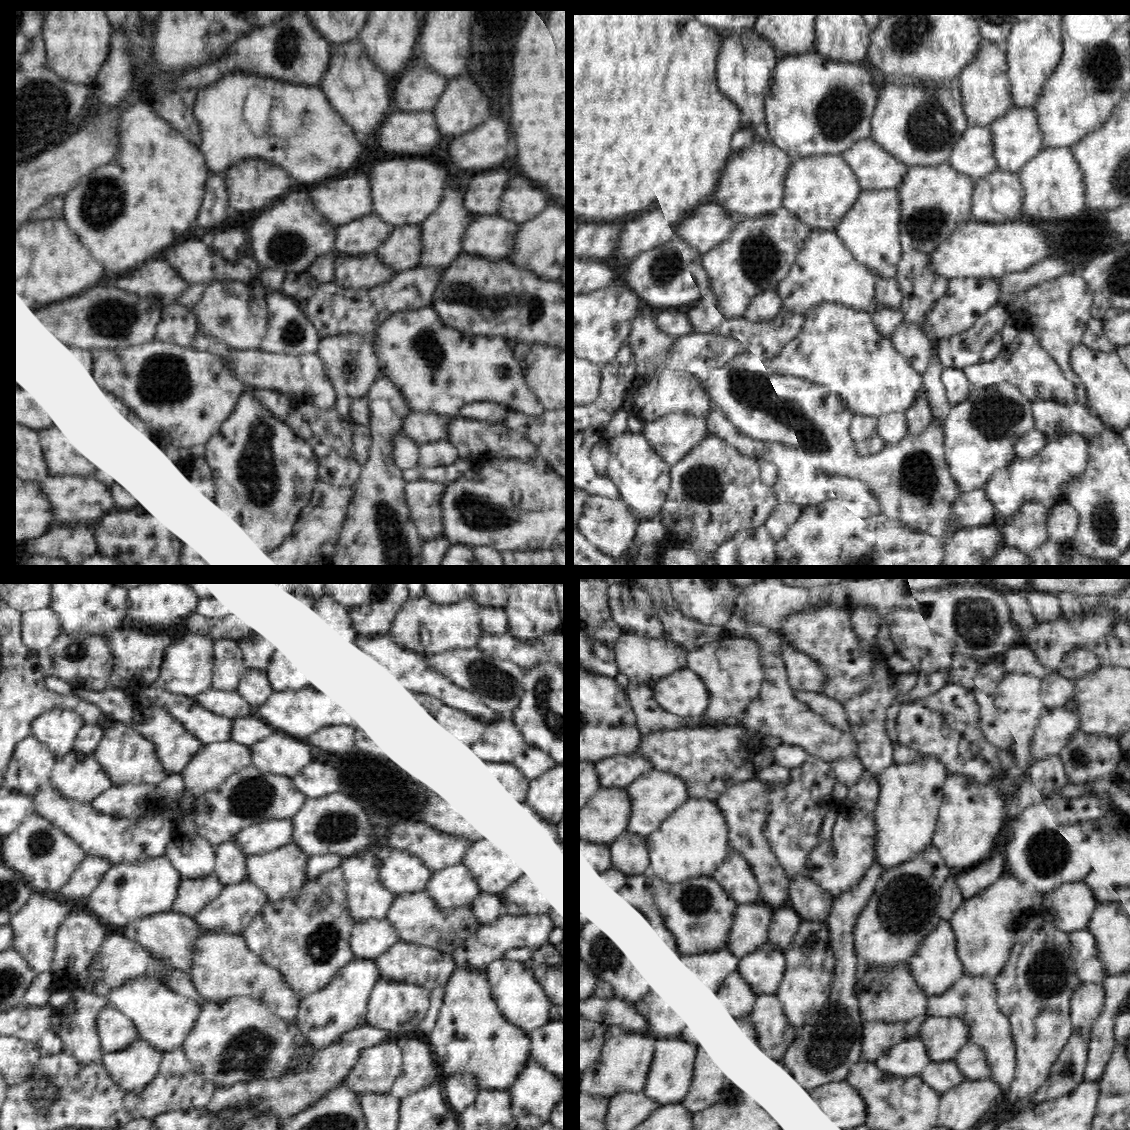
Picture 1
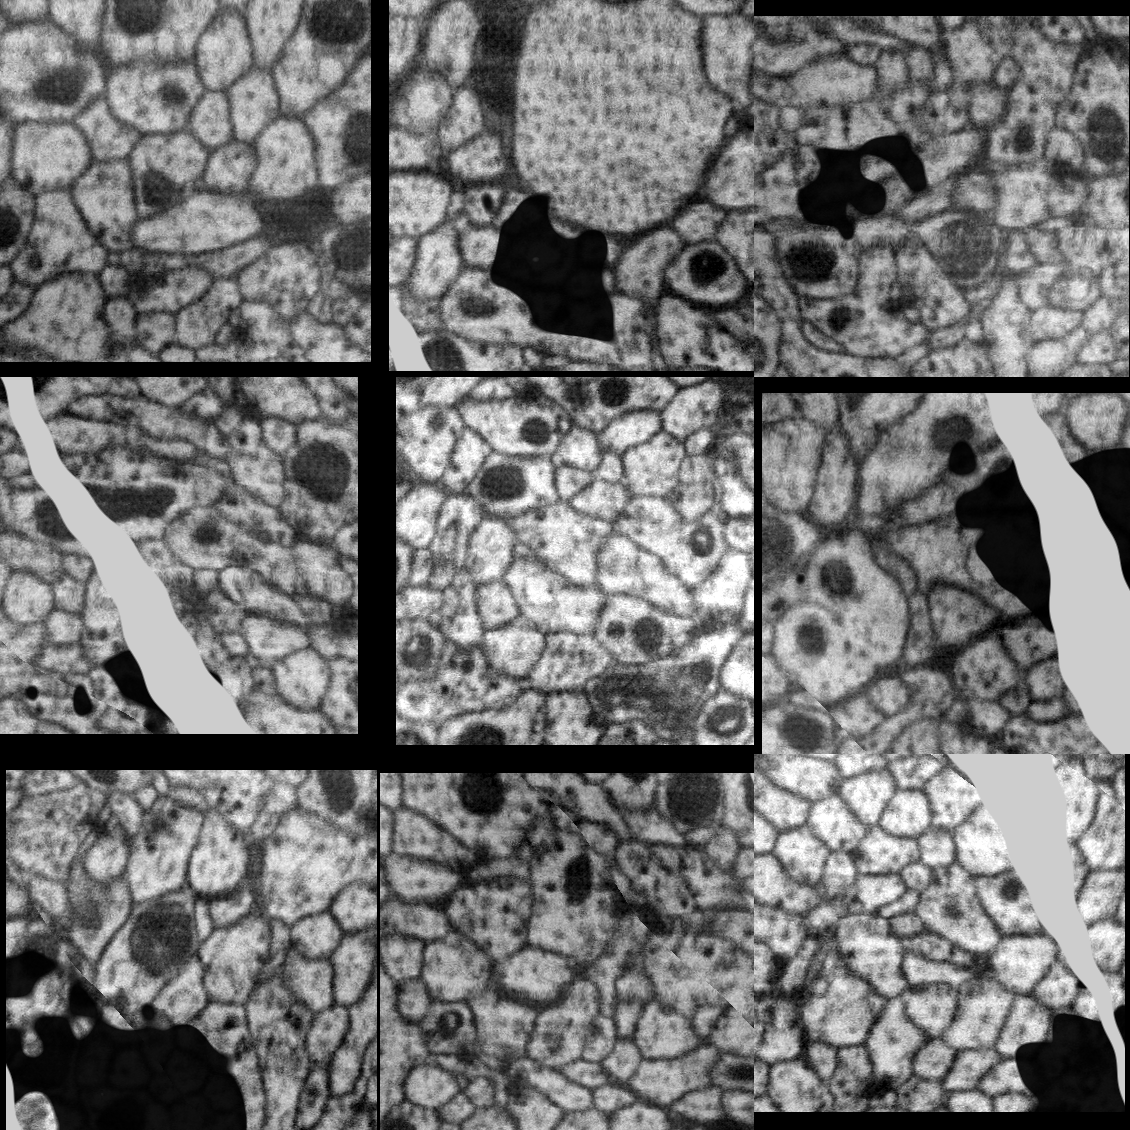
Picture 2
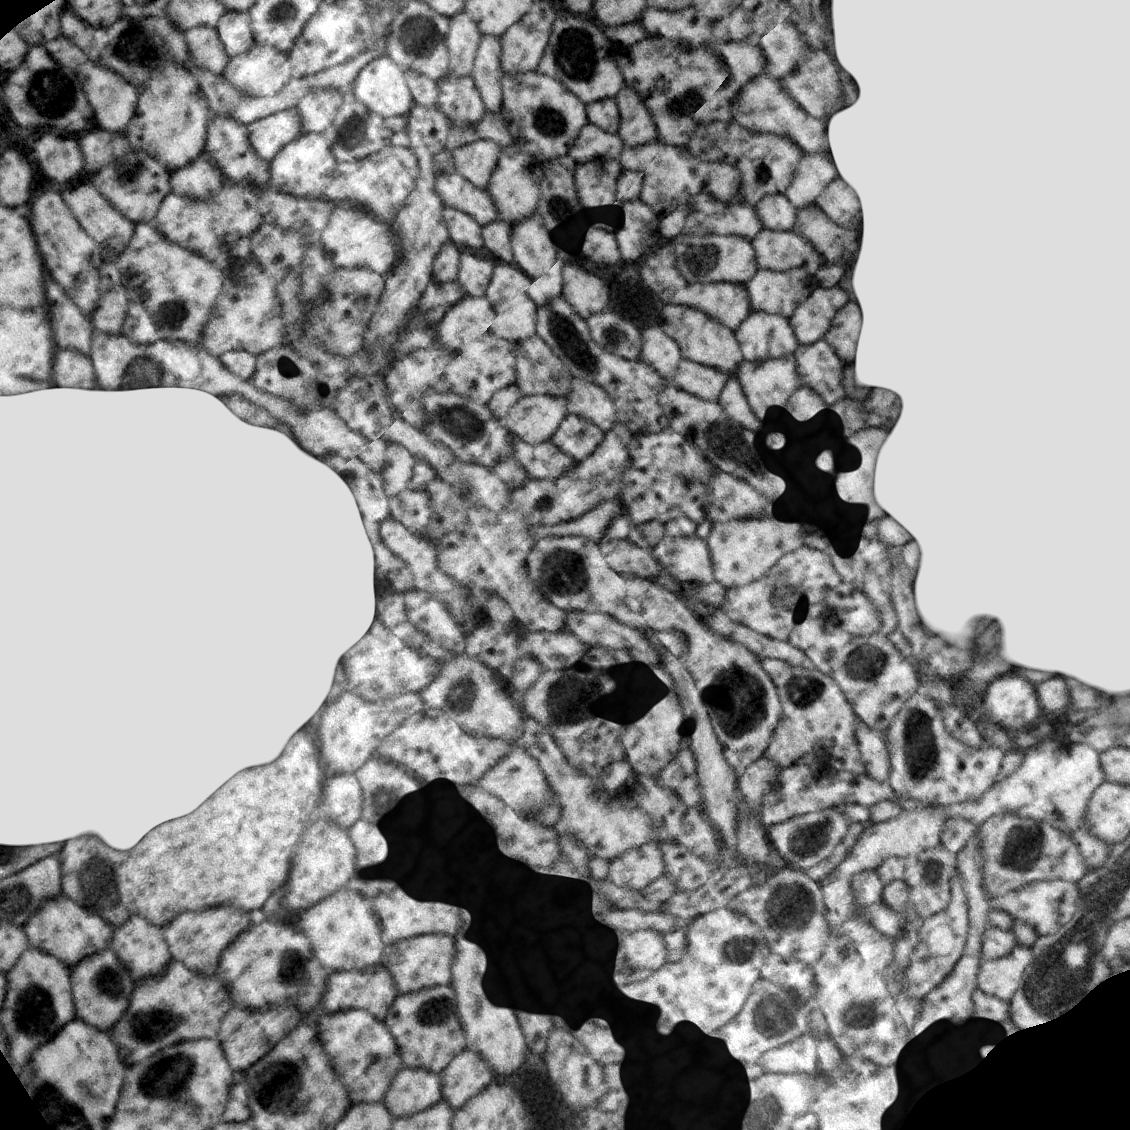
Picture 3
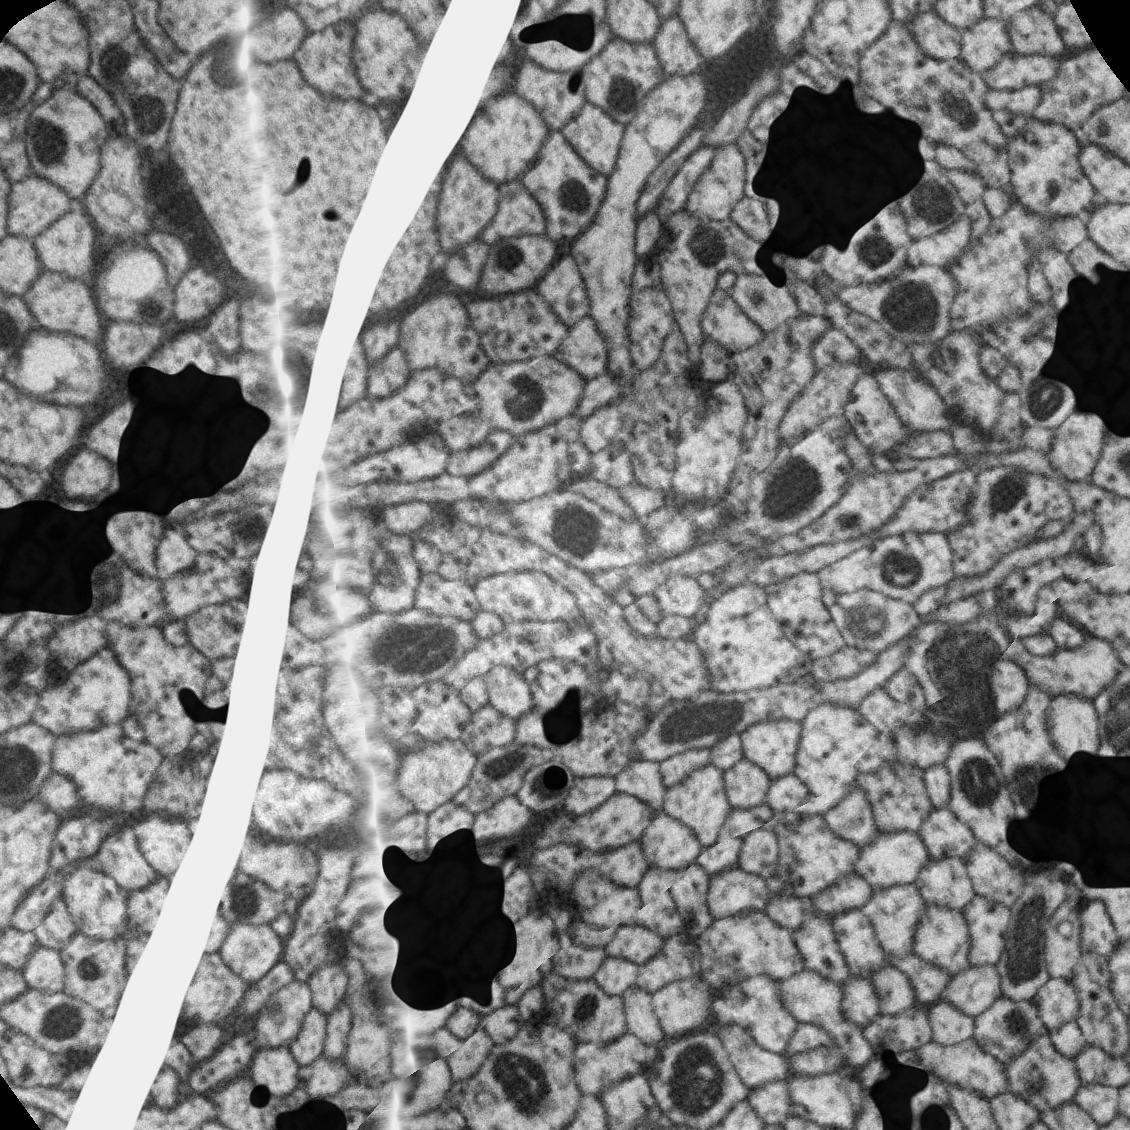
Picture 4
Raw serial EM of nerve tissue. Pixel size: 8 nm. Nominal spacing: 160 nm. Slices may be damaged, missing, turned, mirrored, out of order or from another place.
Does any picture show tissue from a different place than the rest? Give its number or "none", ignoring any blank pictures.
none

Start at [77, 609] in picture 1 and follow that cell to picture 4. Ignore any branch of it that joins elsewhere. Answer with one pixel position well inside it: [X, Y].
[165, 842]

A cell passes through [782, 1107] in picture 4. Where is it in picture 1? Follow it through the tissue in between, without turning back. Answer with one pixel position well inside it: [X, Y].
[380, 1110]

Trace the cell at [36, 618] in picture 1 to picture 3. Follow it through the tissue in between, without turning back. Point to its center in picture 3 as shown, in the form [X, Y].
[317, 109]

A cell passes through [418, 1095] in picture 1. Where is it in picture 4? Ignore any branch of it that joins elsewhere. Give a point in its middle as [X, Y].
[830, 1100]

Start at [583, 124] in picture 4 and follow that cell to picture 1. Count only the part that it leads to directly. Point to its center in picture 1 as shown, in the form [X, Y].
[869, 230]

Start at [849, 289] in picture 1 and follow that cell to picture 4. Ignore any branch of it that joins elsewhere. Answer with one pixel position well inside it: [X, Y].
[570, 194]

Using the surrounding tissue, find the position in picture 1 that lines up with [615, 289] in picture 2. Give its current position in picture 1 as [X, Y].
[587, 282]

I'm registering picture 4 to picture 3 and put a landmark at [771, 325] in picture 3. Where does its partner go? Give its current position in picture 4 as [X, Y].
[685, 850]

